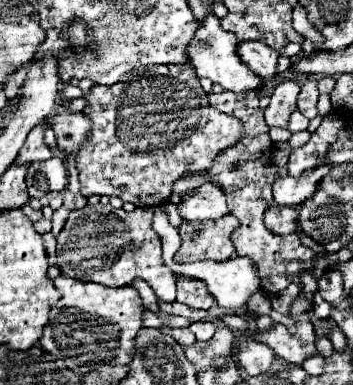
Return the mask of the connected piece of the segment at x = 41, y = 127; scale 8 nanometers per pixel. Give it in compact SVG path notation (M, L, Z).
M39 123L31 129L29 137L27 137L27 143L21 147L19 155L17 155L17 163L33 163L33 161L43 161L43 159L49 159L53 153L51 149L43 143L43 135L47 131L47 123Z

